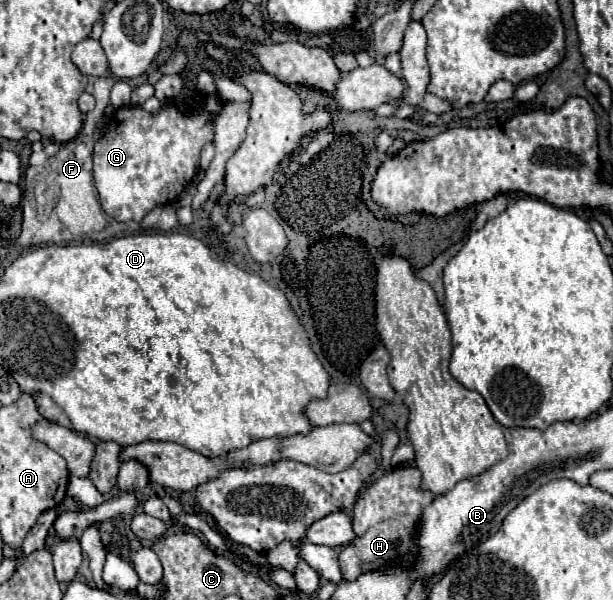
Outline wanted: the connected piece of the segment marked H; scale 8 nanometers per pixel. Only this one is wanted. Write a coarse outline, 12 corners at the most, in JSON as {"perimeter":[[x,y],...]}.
{"perimeter":[[396,467],[358,495],[344,581],[414,567],[418,521],[436,493]]}

